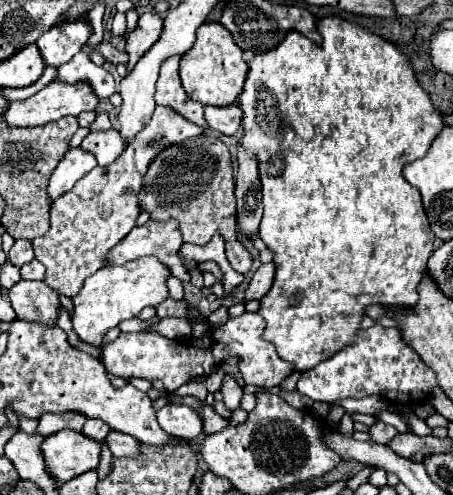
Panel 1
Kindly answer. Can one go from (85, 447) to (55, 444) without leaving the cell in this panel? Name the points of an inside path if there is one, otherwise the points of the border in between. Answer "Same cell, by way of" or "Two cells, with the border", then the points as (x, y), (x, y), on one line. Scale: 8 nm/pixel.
Same cell, by way of (70, 449)

